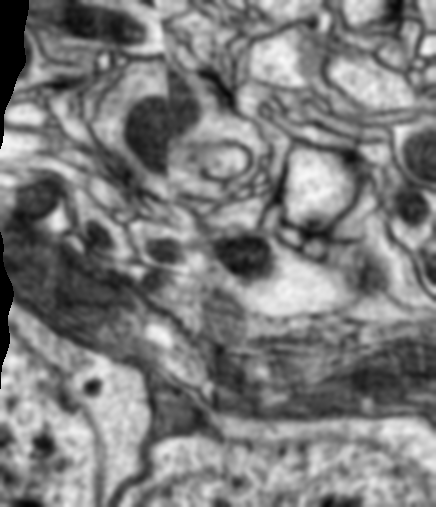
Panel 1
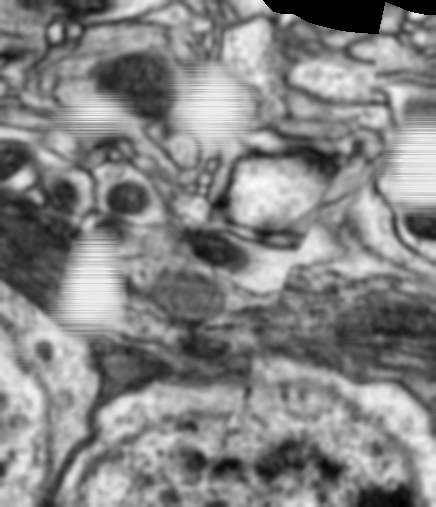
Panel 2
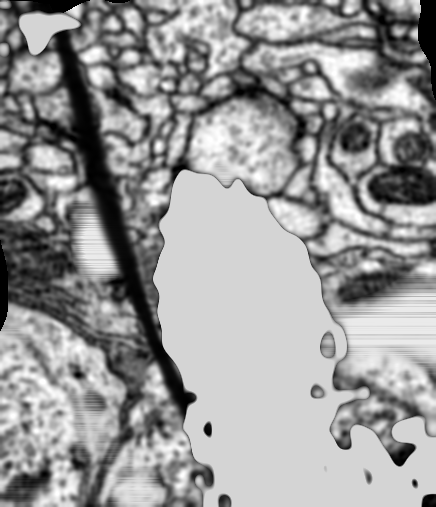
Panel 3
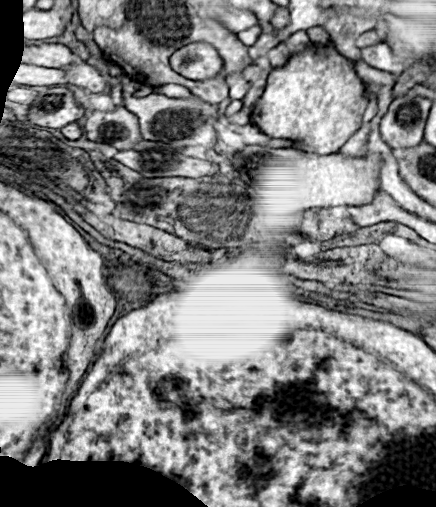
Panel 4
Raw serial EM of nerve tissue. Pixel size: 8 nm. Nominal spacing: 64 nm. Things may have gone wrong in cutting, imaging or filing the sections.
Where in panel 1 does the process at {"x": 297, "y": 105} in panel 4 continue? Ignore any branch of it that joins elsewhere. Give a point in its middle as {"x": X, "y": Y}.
{"x": 316, "y": 186}

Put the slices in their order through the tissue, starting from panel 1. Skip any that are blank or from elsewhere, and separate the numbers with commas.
1, 2, 3, 4

